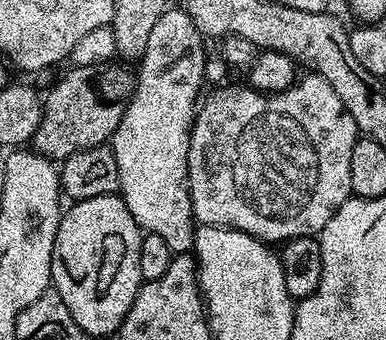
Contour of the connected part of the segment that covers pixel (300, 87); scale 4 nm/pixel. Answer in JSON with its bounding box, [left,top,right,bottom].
[189,72,359,244]

